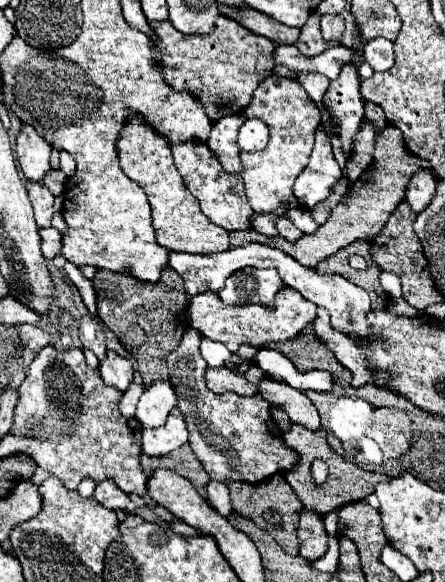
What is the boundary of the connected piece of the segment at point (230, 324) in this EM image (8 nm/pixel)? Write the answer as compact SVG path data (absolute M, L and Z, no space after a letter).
M290 286L280 288L276 294L276 304L274 308L266 308L260 304L250 304L250 306L230 306L224 304L218 296L218 292L208 290L206 296L194 296L188 308L188 322L192 328L196 328L200 334L214 342L222 342L228 346L232 354L236 354L240 344L250 344L256 348L262 348L272 342L282 342L298 336L300 330L304 330L308 324L314 322L316 318L316 304L306 300L298 290L292 290Z

